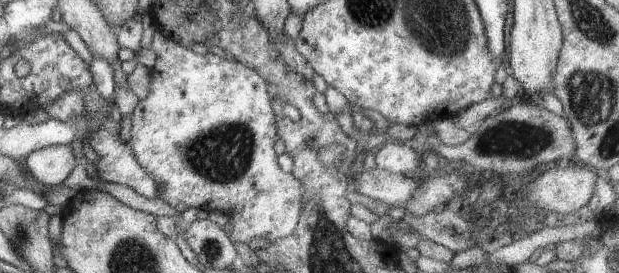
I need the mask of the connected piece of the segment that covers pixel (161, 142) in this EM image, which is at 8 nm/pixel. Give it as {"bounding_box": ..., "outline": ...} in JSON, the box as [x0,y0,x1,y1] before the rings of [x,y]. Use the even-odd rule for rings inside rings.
{"bounding_box":[130,28,305,243],"outline":[[[158,28],[155,29],[150,49],[155,52],[154,64],[149,69],[150,84],[148,94],[137,100],[133,106],[130,126],[130,145],[134,158],[139,165],[153,178],[158,188],[158,198],[168,203],[169,206],[178,212],[190,207],[198,207],[207,212],[218,211],[229,216],[232,230],[229,233],[229,239],[234,243],[248,243],[255,236],[266,237],[271,242],[288,236],[296,226],[300,211],[302,193],[305,191],[304,185],[293,176],[285,173],[276,164],[277,154],[273,146],[277,139],[277,128],[275,127],[275,114],[271,109],[271,104],[267,95],[267,86],[262,78],[254,69],[244,66],[233,59],[227,60],[216,51],[211,51],[206,55],[194,53],[191,49],[182,48],[176,41],[168,36],[164,37]]]}

